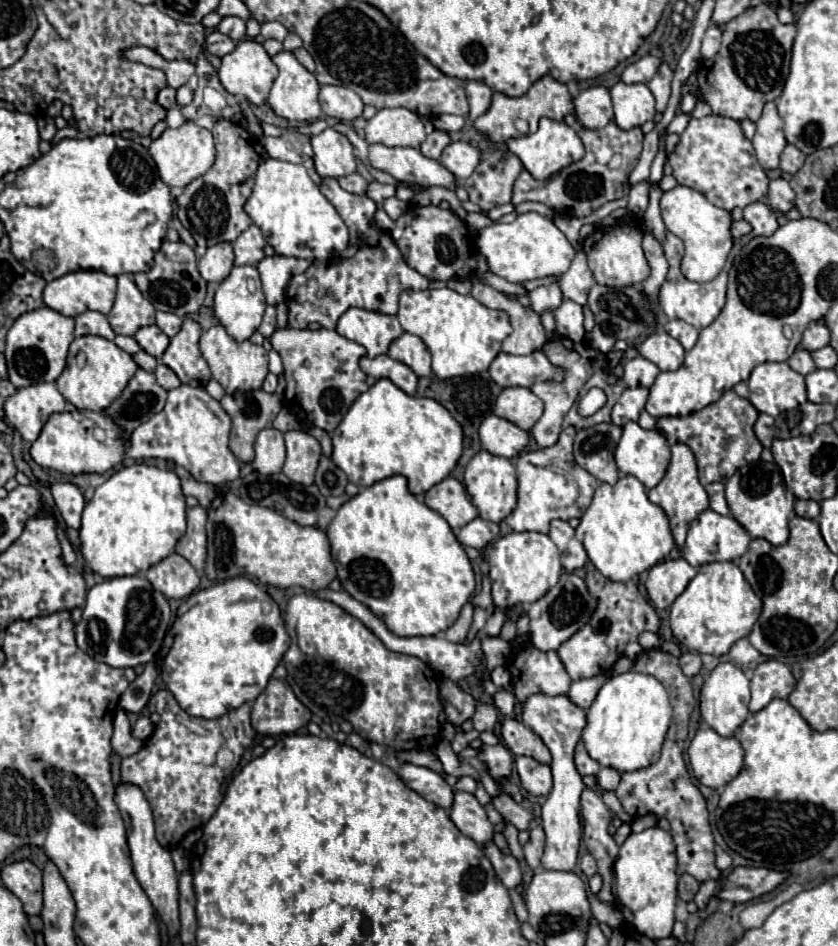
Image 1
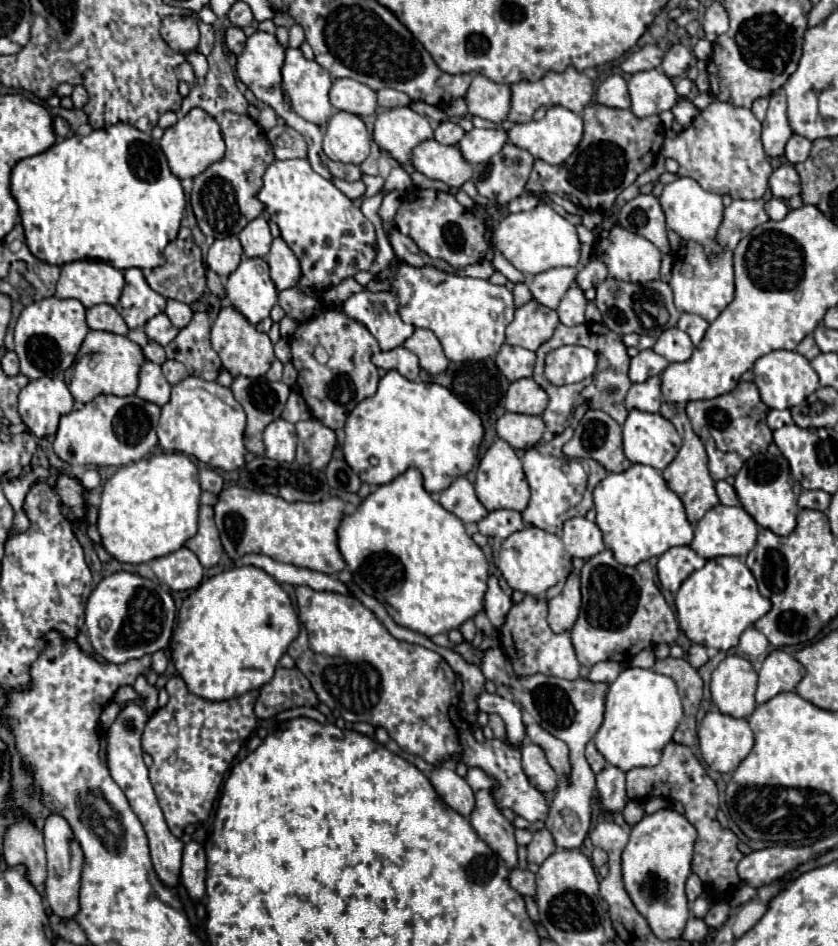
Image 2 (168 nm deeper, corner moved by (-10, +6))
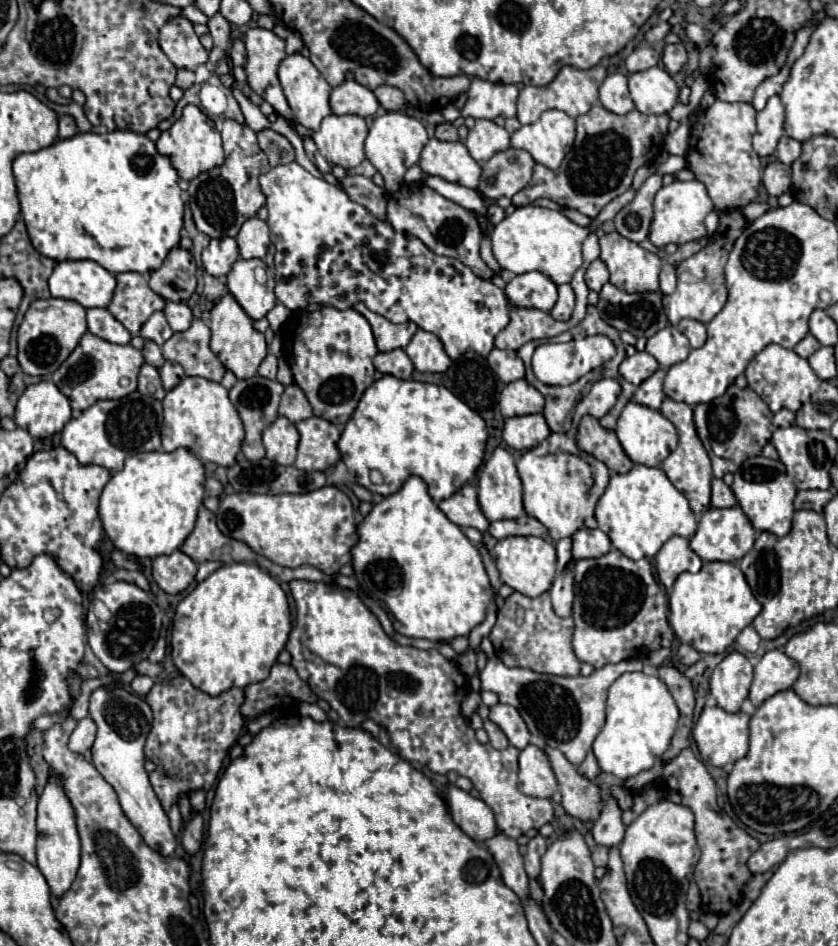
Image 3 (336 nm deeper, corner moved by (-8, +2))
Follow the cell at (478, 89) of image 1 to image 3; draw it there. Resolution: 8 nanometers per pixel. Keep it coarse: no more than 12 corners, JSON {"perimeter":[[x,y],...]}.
{"perimeter":[[471,79],[463,117],[515,117],[515,85]]}

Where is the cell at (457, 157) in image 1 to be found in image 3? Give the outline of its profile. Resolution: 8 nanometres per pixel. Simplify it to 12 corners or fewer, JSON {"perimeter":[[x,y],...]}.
{"perimeter":[[477,119],[465,147],[483,163],[509,149],[509,133],[493,121]]}

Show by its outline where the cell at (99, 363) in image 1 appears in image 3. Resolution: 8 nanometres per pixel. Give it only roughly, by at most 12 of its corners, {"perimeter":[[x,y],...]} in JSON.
{"perimeter":[[85,333],[53,373],[73,407],[137,389],[143,355]]}

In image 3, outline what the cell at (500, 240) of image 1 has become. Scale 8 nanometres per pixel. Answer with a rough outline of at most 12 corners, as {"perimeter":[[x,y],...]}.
{"perimeter":[[527,205],[495,225],[501,269],[557,285],[581,265],[587,227]]}

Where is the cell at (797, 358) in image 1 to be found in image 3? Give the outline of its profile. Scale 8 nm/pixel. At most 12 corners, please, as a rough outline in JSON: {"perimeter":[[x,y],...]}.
{"perimeter":[[807,335],[795,345],[797,355],[811,357],[819,343],[815,337]]}

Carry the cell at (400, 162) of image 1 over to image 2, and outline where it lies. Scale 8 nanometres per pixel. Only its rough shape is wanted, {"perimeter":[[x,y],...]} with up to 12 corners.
{"perimeter":[[435,139],[413,149],[423,175],[455,189],[473,171],[457,145]]}

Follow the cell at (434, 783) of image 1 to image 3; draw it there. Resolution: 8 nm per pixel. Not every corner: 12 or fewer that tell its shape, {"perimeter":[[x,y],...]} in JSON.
{"perimeter":[[457,785],[445,787],[453,821],[477,843],[495,833],[491,809]]}

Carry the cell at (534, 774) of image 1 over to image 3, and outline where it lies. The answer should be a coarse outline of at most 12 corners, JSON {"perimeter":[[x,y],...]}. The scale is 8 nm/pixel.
{"perimeter":[[545,751],[519,755],[519,789],[531,797],[557,791]]}

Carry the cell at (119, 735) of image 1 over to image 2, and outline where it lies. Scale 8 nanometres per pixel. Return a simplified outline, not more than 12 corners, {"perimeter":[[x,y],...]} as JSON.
{"perimeter":[[129,701],[107,729],[107,767],[139,817],[159,879],[175,887],[183,843],[143,763],[149,715]]}

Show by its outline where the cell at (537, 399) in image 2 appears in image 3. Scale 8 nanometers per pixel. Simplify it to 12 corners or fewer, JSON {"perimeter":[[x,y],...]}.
{"perimeter":[[525,379],[499,397],[503,417],[541,413],[543,395]]}

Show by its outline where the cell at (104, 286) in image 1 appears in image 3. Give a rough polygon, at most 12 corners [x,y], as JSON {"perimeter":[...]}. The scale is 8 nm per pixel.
{"perimeter":[[95,261],[57,263],[53,297],[107,307],[117,279]]}

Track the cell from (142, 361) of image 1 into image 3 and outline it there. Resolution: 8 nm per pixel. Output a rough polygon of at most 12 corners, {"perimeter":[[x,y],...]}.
{"perimeter":[[153,341],[143,347],[145,363],[157,367],[165,363],[161,347]]}

